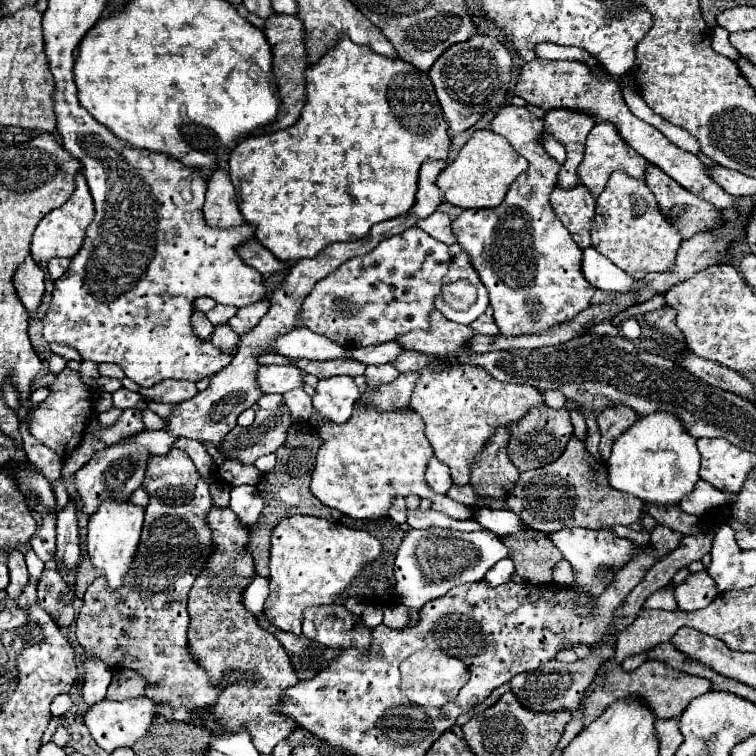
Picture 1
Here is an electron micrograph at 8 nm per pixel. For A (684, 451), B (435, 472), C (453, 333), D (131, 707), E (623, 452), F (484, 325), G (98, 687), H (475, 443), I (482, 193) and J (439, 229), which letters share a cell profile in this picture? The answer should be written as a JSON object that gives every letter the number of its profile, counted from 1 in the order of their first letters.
{"A":1,"B":2,"C":3,"D":4,"E":1,"F":5,"G":6,"H":7,"I":8,"J":9}

